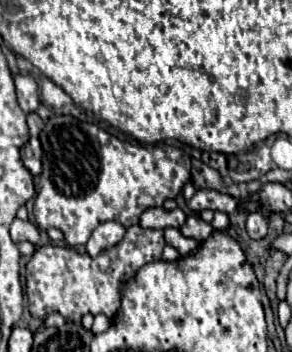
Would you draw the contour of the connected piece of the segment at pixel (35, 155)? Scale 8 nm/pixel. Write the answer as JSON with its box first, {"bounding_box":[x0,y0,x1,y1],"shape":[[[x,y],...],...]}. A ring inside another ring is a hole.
{"bounding_box":[21,139,41,175],"shape":[[[31,139],[23,149],[21,149],[21,159],[23,165],[33,173],[39,175],[41,173],[41,145],[37,139]]]}

